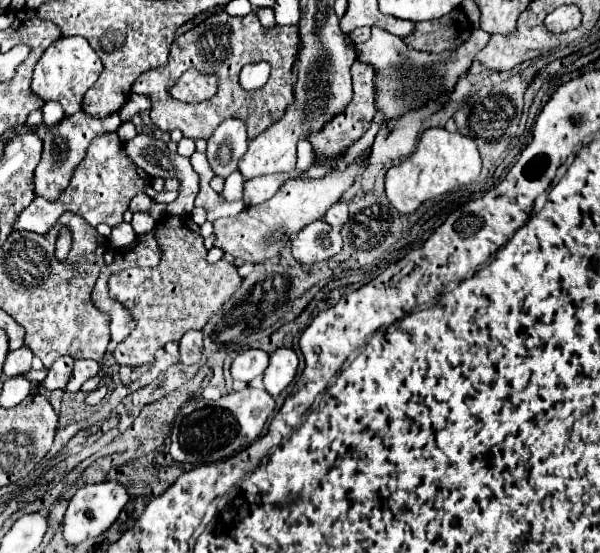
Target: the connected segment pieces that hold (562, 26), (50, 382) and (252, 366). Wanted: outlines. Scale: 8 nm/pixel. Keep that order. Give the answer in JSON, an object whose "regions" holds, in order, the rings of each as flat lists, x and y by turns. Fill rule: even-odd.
{"regions":[[[562,5,555,11,557,14,547,15,546,22,544,22,550,32,564,33,570,31,570,29,576,29,576,25,580,25,582,13,580,9,576,9,575,5],[555,21,557,21,557,24,555,24]],[[70,356,59,357,49,368,47,376,42,381,42,387,48,391,64,389,72,377,73,365,74,359]],[[246,349,242,351,230,367,230,375,236,381,244,381,250,383,254,377,260,377,264,373,264,369,268,367,268,353,260,351,260,349]]]}

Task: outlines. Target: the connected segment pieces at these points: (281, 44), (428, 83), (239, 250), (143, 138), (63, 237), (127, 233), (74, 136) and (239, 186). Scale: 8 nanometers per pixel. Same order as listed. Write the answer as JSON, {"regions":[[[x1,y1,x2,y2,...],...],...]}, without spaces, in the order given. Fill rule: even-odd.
{"regions":[[[226,11,214,13,212,17,200,21,200,25,194,25,192,29,188,29,186,33,182,33,170,47,170,55,168,55,168,63,150,71,144,71,136,83,132,85,132,93,142,93,148,95,152,99,152,111,150,111,150,119,154,121,154,125,162,131,172,131,172,129,180,129,184,133,184,137,188,139,208,139,214,129,228,117,236,117,242,119,248,127,248,137,254,139,256,135,260,135,264,129,268,129,274,121,278,121,284,115,284,109,288,105,288,101,292,101,292,85,294,85,294,61,296,61,296,49,298,49,298,27,296,25,286,25,280,27,276,25,276,29,264,29,256,17,256,13,250,13,246,17,230,17],[258,61,268,61,272,71,270,71,270,79,268,83,258,89,258,91,244,91,238,83,238,73,246,63,258,63],[190,65,196,65,196,69,204,69,204,73,216,73,220,77,220,93,216,93,216,97,196,103,196,105,188,105,182,101,176,101,172,97,168,97,168,85,174,85,178,81,178,77,184,73,184,69,190,69]],[[371,28,371,35,368,41,362,45,356,45,358,61,372,65,376,71,374,77,374,91,376,91,376,111,382,111,382,123,386,125,392,119,402,117,408,111,420,109,428,105,430,101,436,101,442,93,450,93,462,73,466,73,480,49,488,43,490,35,482,29,474,29,472,35,454,51,442,51,442,53,426,53,408,47,400,37,378,29]],[[352,161,344,171,330,171,320,179,304,179,304,181,288,181,270,201,246,207,242,213,234,217,224,217,214,221,214,247,222,249,226,255,234,259,242,259,244,263,264,263,278,255,308,223,322,219,324,213,342,197,344,191,350,189,358,175,358,161]],[[136,135,132,141,128,141,124,145,128,157,140,167,144,169,150,177,162,177,162,179,178,179,180,181,180,201,174,201,170,205,166,205,168,215,188,215,194,209,194,199,198,195,198,187,200,187,200,179,196,175,196,171,192,169,190,161,186,157,180,157,178,153,170,153,170,149,166,147,164,141,152,137,152,135]],[[64,229,58,237,58,243,56,243,56,257,64,261,64,257,68,255,68,249,70,249,70,237,68,237,68,229]],[[120,223,118,227,112,227,112,235,110,235,110,245,112,247,116,247,116,249,128,247,134,239,136,239,136,233,134,233,132,225]],[[78,111,74,115,64,117,62,121,58,121,56,125,50,125,46,135,44,135,44,151,42,151,42,161,38,163,36,171,34,171,34,193,38,197,44,197,48,201,56,201,58,195,66,189,76,165,82,161,84,157,84,149,86,145,104,133,116,131,120,127,120,117,118,113,112,113,108,117,92,117,84,111]],[[234,171,232,175,226,177,224,188,220,195,228,202,240,200,243,195,243,184,244,179,242,179,242,173,240,171]]]}

